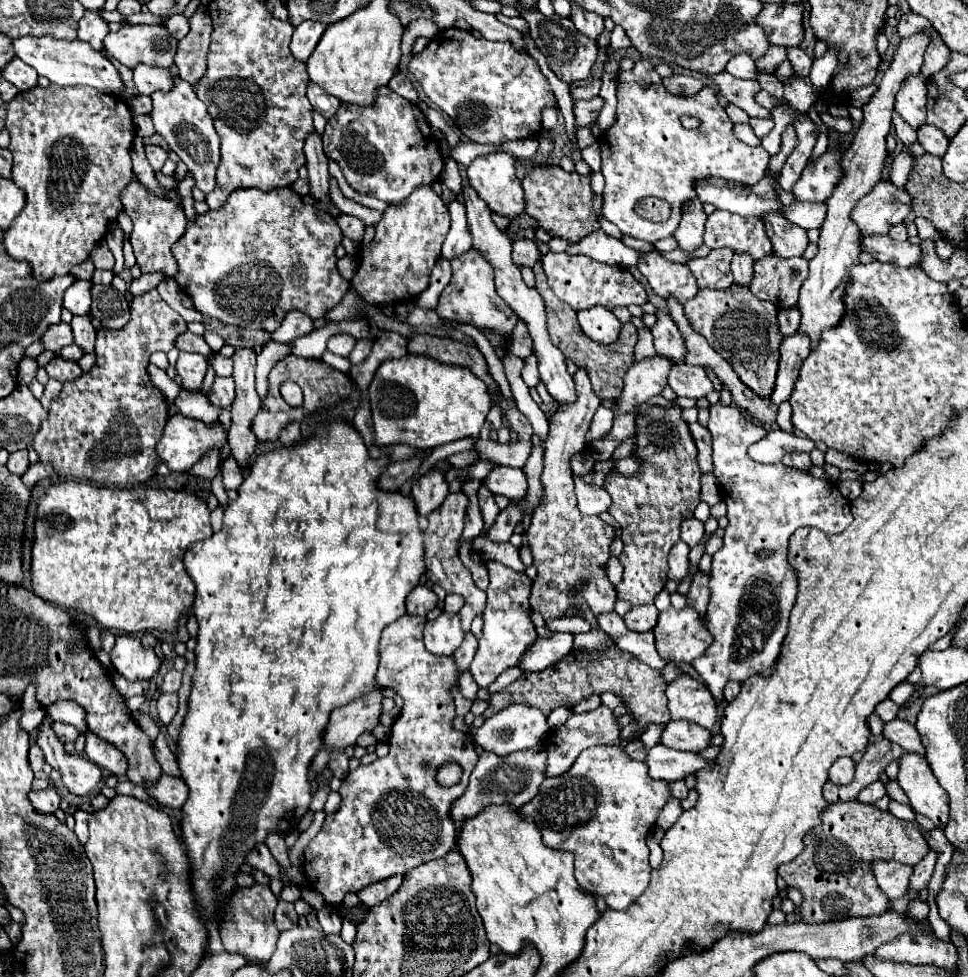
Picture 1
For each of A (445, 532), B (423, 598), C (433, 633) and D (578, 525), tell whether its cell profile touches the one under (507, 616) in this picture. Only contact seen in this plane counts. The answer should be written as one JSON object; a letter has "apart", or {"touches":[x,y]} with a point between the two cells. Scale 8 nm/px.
{"A":{"touches":[485,603]},"B":"apart","C":"apart","D":{"touches":[529,594]}}

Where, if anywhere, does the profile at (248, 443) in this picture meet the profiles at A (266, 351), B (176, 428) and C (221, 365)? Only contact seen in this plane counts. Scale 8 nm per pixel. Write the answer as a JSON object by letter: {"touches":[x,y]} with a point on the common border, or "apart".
{"A":{"touches":[254,376]},"B":{"touches":[227,436]},"C":{"touches":[233,366]}}

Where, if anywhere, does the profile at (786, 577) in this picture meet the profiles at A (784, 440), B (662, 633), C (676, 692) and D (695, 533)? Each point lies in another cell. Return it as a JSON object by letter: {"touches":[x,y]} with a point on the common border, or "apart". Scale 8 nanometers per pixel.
{"A":{"touches":[755,460]},"B":{"touches":[710,643]},"C":{"touches":[710,693]},"D":"apart"}

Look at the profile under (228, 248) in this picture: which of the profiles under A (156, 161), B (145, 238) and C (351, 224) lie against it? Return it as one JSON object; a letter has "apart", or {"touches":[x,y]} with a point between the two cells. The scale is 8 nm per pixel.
{"A":"apart","B":{"touches":[175,245]},"C":{"touches":[339,227]}}

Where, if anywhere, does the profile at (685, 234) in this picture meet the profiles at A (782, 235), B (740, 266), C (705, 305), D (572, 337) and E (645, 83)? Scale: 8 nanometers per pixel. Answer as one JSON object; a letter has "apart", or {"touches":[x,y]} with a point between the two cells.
{"A":"apart","B":"apart","C":"apart","D":"apart","E":{"touches":[680,212]}}

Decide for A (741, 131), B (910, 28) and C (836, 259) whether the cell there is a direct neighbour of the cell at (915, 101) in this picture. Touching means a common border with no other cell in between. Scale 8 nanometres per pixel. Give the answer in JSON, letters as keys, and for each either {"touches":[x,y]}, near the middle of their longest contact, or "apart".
{"A":"apart","B":"apart","C":{"touches":[900,87]}}

